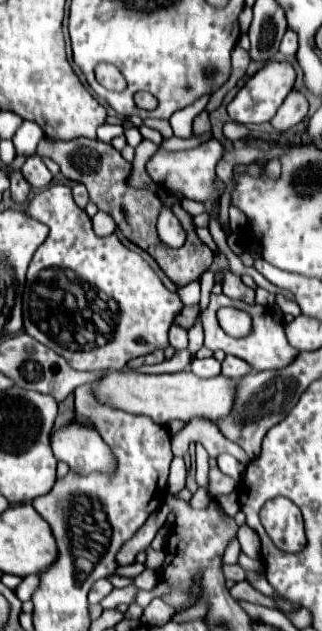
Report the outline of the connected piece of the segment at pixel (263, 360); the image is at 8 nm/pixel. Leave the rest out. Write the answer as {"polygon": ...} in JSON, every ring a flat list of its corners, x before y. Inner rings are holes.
{"polygon":[[210,295,210,303,208,307,200,313,200,321,202,321,202,329,204,329,204,347,216,351,216,349,222,349,226,355,234,355,234,357,240,357,244,359,248,365,252,365,254,371,266,371,266,369,280,369,280,367,286,367,288,363,292,363,292,359,298,355,298,351,288,343,286,339,286,333,284,333,284,323,282,321,276,321,270,313,270,309,266,307,260,307,260,305,246,305,242,301,234,301,234,299,228,299,226,295],[220,307,234,307,234,309,242,309,246,311,250,317,252,317,252,331,248,337,242,337,242,339,234,339,230,335,226,335,222,331,222,327,218,325,218,319,216,319,216,311]]}

